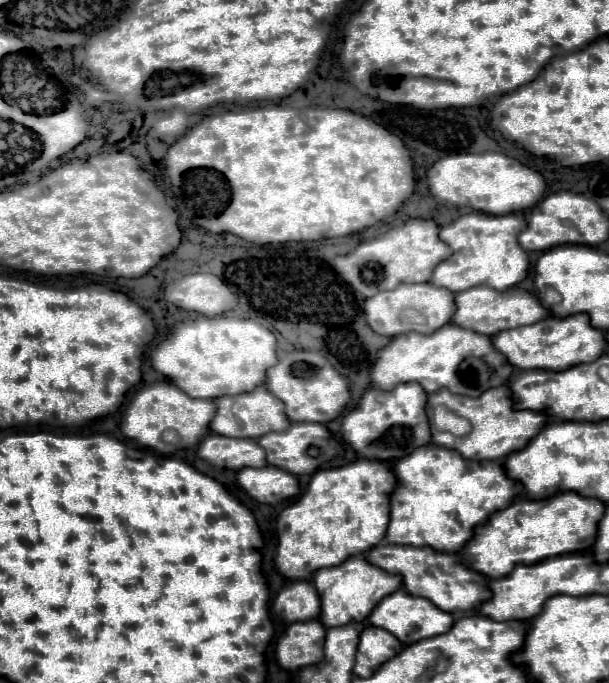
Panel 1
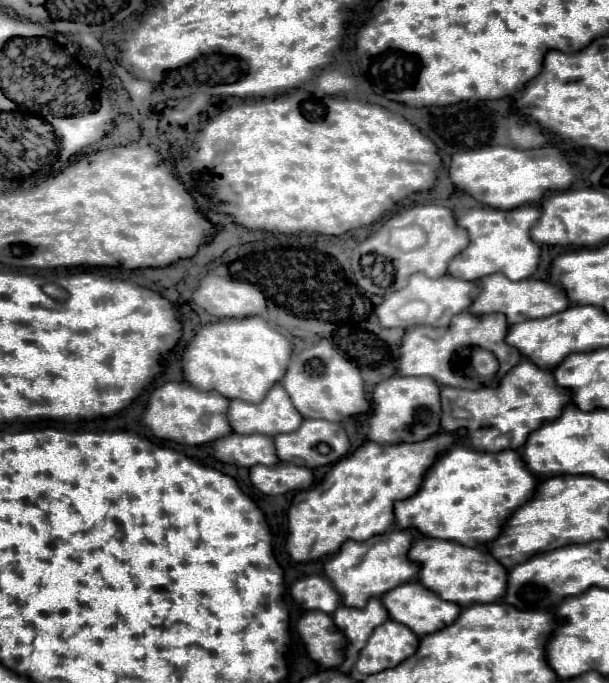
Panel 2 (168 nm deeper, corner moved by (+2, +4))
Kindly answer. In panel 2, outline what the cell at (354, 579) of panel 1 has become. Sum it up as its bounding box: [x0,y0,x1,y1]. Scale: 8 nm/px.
[325,528,421,608]

